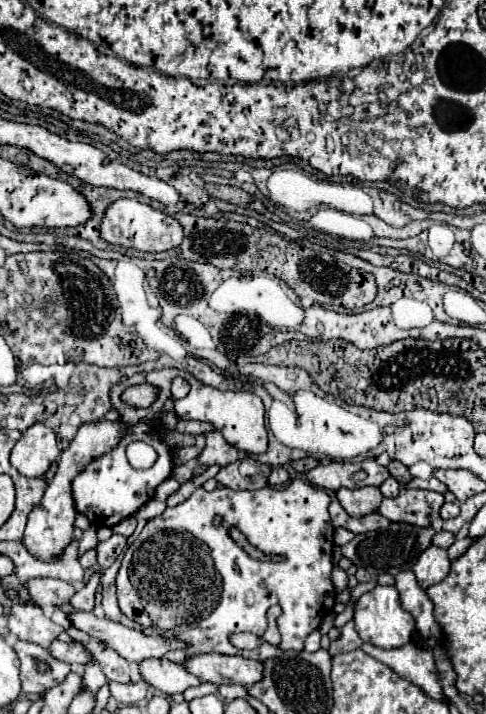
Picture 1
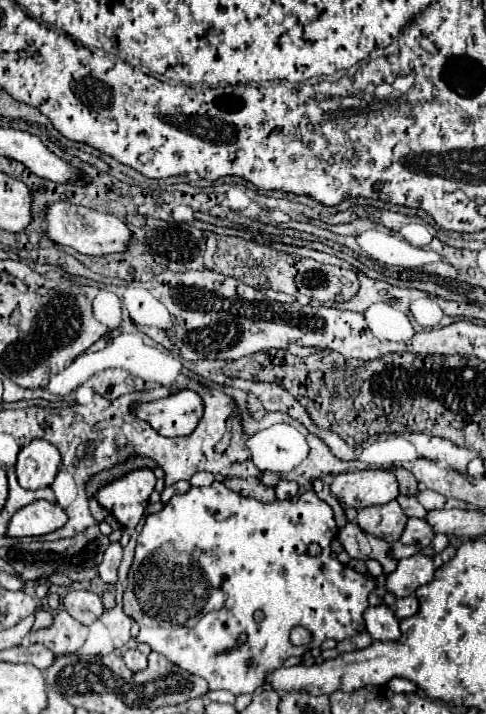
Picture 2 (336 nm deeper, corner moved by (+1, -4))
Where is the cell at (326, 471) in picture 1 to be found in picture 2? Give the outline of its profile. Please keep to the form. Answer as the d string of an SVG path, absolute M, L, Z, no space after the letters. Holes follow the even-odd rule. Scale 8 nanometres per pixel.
M361 470L337 474L331 494L345 506L367 508L395 500L399 488L393 470Z

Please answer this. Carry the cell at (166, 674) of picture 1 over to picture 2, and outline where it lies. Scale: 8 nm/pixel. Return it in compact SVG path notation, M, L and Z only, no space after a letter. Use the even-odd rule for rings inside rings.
M137 648L127 650L127 652L123 654L123 662L127 664L127 668L129 668L131 672L141 672L141 670L147 668L147 656L141 654Z

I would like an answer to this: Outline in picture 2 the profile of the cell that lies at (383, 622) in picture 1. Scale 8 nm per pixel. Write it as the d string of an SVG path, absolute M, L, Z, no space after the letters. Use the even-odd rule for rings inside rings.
M375 606L365 612L367 632L373 640L399 640L399 620L387 606Z

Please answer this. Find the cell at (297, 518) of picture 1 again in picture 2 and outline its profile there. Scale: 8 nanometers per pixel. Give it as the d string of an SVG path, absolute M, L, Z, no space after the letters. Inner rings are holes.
M213 482L207 488L191 486L189 492L173 496L161 512L149 514L137 538L135 560L123 594L125 614L141 626L137 642L147 642L175 666L205 678L211 690L229 690L237 696L255 692L289 656L301 656L305 652L303 646L297 648L291 644L291 628L305 626L311 630L313 642L307 646L309 650L321 646L327 638L341 642L365 630L363 612L369 606L367 596L373 592L375 580L331 556L329 544L335 536L337 524L333 510L313 490L295 500L263 504L231 492L223 482ZM311 542L323 548L319 556L307 554ZM255 610L263 610L263 622L255 622ZM241 632L247 634L247 642L237 648Z

